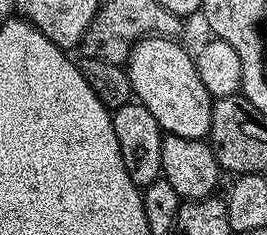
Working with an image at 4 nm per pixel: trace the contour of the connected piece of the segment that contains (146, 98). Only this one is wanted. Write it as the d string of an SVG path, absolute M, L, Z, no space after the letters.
M166 35L143 37L141 41L134 44L134 49L130 52L128 72L133 96L141 105L148 107L152 115L156 115L163 134L171 133L180 135L184 139L196 139L197 141L203 140L209 134L215 98L211 97L208 87L204 87L198 74L195 58L184 46L177 45L174 39Z

